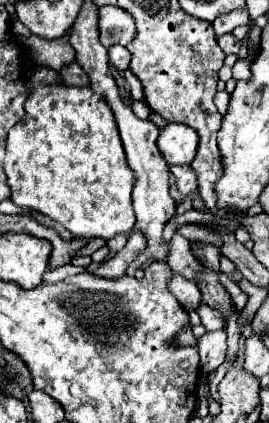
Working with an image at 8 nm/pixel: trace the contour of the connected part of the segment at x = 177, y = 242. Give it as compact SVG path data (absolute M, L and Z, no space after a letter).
M178 231L174 233L172 241L170 241L170 255L168 255L168 265L174 273L184 275L186 279L196 279L196 271L200 271L200 263L196 261L196 257L190 251L190 241L184 239L182 235L178 235Z

